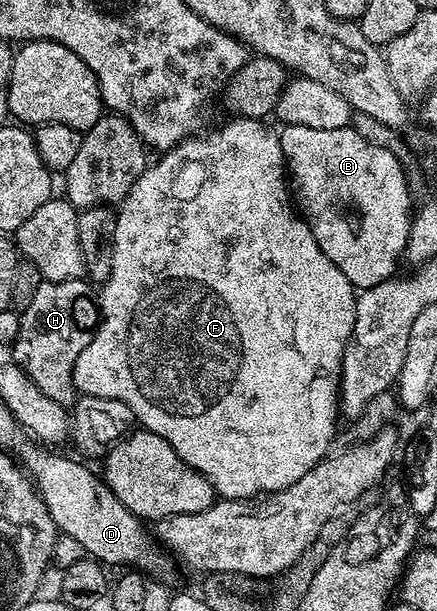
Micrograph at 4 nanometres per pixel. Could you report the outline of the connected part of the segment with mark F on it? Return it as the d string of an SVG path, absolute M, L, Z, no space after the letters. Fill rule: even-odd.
M234 117L229 121L231 123L226 123L223 127L216 128L215 131L208 132L209 130L207 130L205 133L190 136L182 143L177 143L172 150L158 157L155 163L153 160L147 166L146 172L136 181L136 185L132 185L128 197L122 200L117 208L118 220L116 221L116 237L114 238L114 252L112 253L112 273L108 277L108 281L101 284L100 287L98 330L94 332L92 341L88 341L88 349L84 349L84 353L80 353L80 357L76 357L74 389L75 392L82 395L95 395L96 397L108 397L116 401L124 401L124 405L128 405L128 409L132 409L135 420L145 430L156 433L156 437L164 437L164 441L168 441L168 445L172 445L172 449L176 449L176 453L183 463L199 471L213 485L215 492L221 498L254 501L261 496L270 495L274 491L288 489L288 485L296 485L296 481L300 481L300 477L304 477L304 473L308 473L310 467L315 467L320 460L327 458L328 452L331 450L329 447L330 442L334 439L334 426L337 425L338 419L340 420L338 378L342 376L344 349L348 345L348 337L352 333L352 325L356 317L356 289L348 281L348 277L344 277L344 273L340 273L340 269L336 269L336 265L332 265L332 261L328 261L324 249L320 249L320 245L316 245L316 237L312 237L312 229L306 224L305 219L302 218L292 202L292 191L288 186L286 158L282 152L282 140L279 132L277 130L273 131L268 125L269 122L261 119Z

